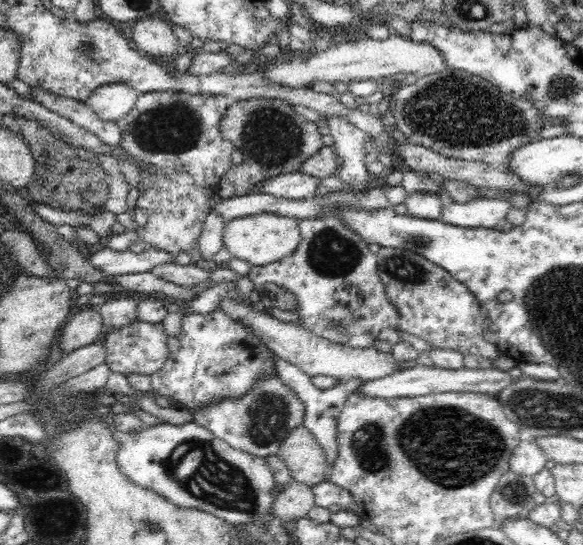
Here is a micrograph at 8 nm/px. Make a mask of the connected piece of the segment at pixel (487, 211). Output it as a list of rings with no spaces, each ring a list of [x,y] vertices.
[[[441,189],[438,193],[443,203],[440,220],[447,225],[468,229],[494,229],[496,225],[506,222],[513,203],[503,197],[494,199],[478,198],[464,203],[454,203],[452,198]]]

